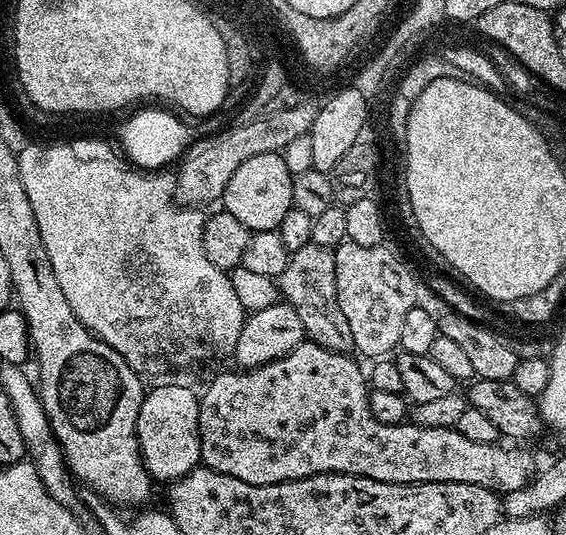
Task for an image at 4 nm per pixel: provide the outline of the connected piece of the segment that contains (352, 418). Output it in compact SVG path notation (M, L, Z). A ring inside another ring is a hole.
M303 342L296 345L291 352L284 354L284 358L268 362L259 368L248 368L245 370L233 370L234 372L222 372L206 389L201 389L198 397L198 441L202 451L201 463L205 467L216 470L225 476L240 478L240 482L249 484L279 484L289 480L299 480L315 476L321 472L343 472L353 476L372 478L376 482L392 482L393 484L427 484L428 482L464 482L475 484L485 488L493 488L499 493L505 494L512 490L520 490L536 475L534 460L525 452L522 446L507 446L505 443L485 444L484 442L472 442L464 438L464 434L458 432L457 427L441 428L440 426L420 426L413 422L401 424L385 424L376 422L376 418L370 409L370 397L368 395L368 376L356 361L354 356L344 352L333 352L324 346Z

